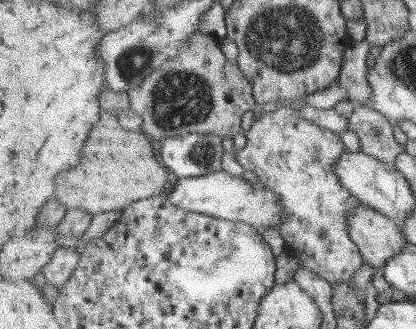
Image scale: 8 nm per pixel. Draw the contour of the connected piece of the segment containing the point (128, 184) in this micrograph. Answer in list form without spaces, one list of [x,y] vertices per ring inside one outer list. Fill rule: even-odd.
[[[102,111],[100,121],[92,127],[92,135],[96,135],[96,141],[88,143],[88,147],[82,153],[82,163],[76,169],[70,169],[58,177],[58,193],[56,193],[56,197],[65,206],[78,205],[94,214],[122,211],[132,202],[159,194],[162,187],[166,187],[171,181],[170,168],[158,161],[152,147],[152,138],[144,131],[135,132],[127,127],[123,128],[122,133],[118,135],[118,117],[104,119],[104,113],[106,111]],[[106,153],[112,153],[112,155],[106,155]],[[78,191],[82,193],[82,199]]]

